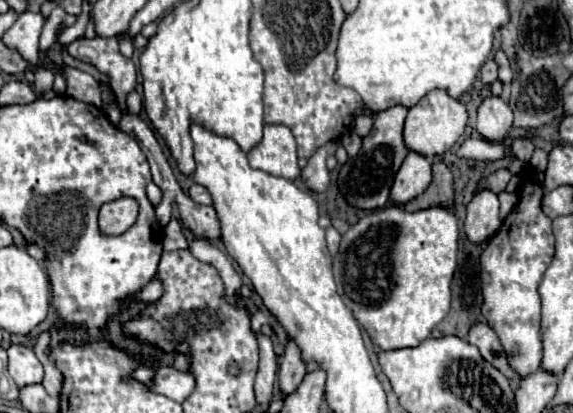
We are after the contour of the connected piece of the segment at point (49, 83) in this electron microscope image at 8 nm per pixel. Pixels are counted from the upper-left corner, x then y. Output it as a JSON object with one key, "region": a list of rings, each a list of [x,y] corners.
{"region":[[[33,67],[33,73],[35,73],[35,83],[37,83],[39,97],[49,93],[53,89],[53,73],[45,67]]]}

